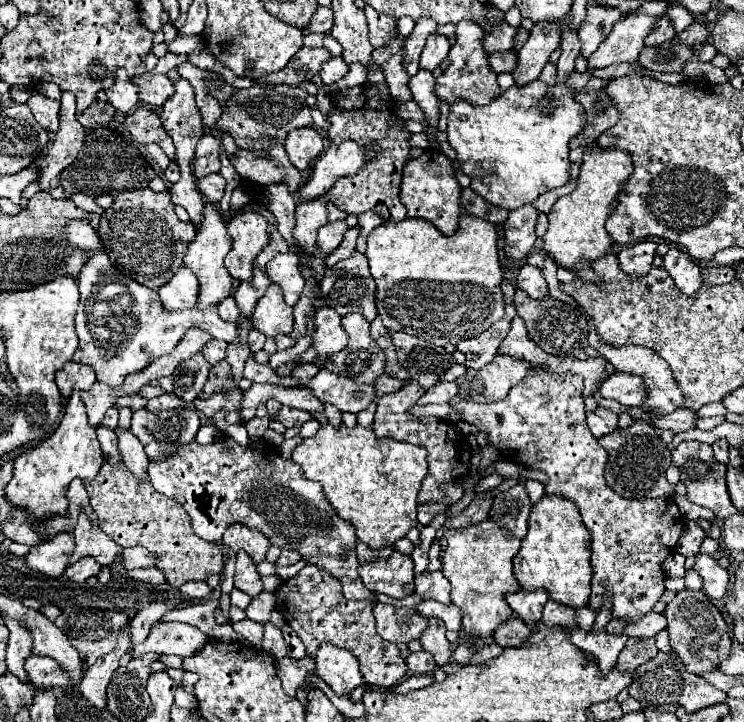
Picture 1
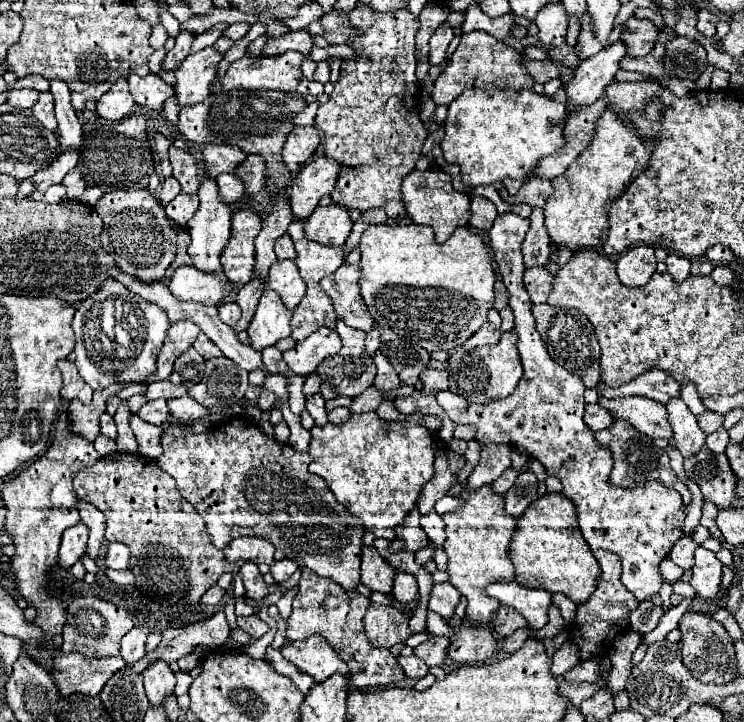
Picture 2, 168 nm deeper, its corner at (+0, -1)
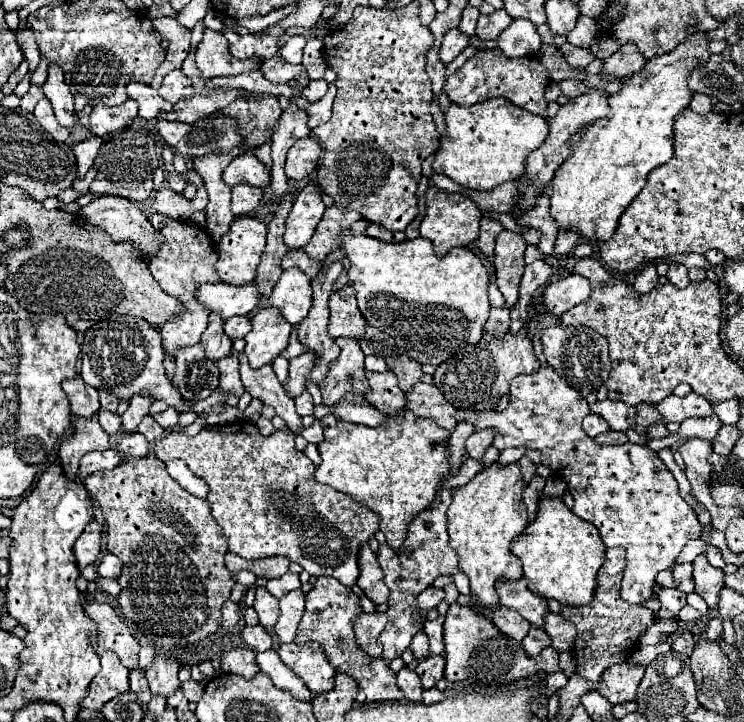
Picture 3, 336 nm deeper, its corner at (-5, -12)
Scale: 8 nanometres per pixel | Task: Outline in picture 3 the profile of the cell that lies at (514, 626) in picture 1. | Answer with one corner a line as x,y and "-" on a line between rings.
503,606
493,612
493,624
495,624
505,636
509,636
509,638
513,638
513,640
517,640
517,642
521,642
521,640
527,636
529,628
531,628
531,624
529,624
519,612
509,610
509,608
503,608

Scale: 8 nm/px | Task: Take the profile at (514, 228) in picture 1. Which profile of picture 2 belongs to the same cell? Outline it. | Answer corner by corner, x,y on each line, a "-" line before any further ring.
504,213
498,215
492,229
488,231
490,237
490,247
492,247
492,255
494,261
498,265
498,271
502,275
502,283
508,289
508,305
514,311
514,321
516,321
516,331
518,331
518,351
522,357
522,365
524,365
524,375
518,381
516,389
512,395
508,395
506,399
496,399
490,401
486,405
478,405
478,403
468,403
466,399
462,399
456,393
450,391
442,391
436,393
438,405
444,409
444,413
458,425
462,423
472,423
476,425
476,441
480,443
512,443
514,447
524,447
528,451
530,457
538,459
548,475
556,475
564,489
562,495
566,495
570,501
574,501
576,509
578,509
578,521
580,521
580,529
584,533
584,539
588,541
590,549
606,549
606,551
614,551
622,557
622,585
638,599
638,601
646,601
650,599
654,593
658,593
660,585
662,585
662,575
660,575
660,561
668,557
670,549
674,547
674,543
684,535
684,517
686,517
686,505
682,503
682,497
676,489
670,489
658,481
640,481
634,487
626,489
626,487
616,487
610,483
610,473
612,473
612,451
608,447
600,447
594,439
594,433
586,427
584,419
582,419
582,409
584,409
584,383
580,377
568,373
566,369
562,369
560,365
556,365
552,361
552,357
546,351
546,345
540,337
540,333
536,331
534,325
534,317
532,317
532,301
530,295
526,293
526,287
522,283
522,275
524,275
524,265
522,265
522,251
520,245
528,233
530,221
516,215
516,213

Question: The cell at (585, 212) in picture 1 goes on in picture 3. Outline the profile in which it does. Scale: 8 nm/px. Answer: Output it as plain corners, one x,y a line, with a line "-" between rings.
691,32
691,36
675,50
649,60
641,72
625,78
623,88
609,98
609,114
591,124
591,128
585,128
581,138
571,138
573,154
555,172
551,194
551,216
561,230
577,232
593,242
605,242
613,238
621,214
641,192
649,172
673,156
673,120
691,102
693,92
687,86
687,76
697,64
703,64
711,56
707,44
709,38
705,32

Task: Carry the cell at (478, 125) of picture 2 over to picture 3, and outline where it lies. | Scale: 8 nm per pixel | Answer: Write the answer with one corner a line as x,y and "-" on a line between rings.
491,98
469,108
451,104
445,112
447,132
433,160
433,172
449,176
453,182
471,190
491,190
503,182
519,180
525,172
527,156
543,144
549,122
531,114
505,98

